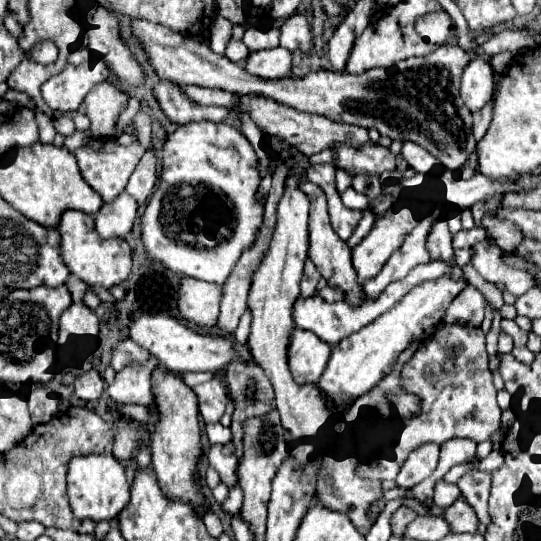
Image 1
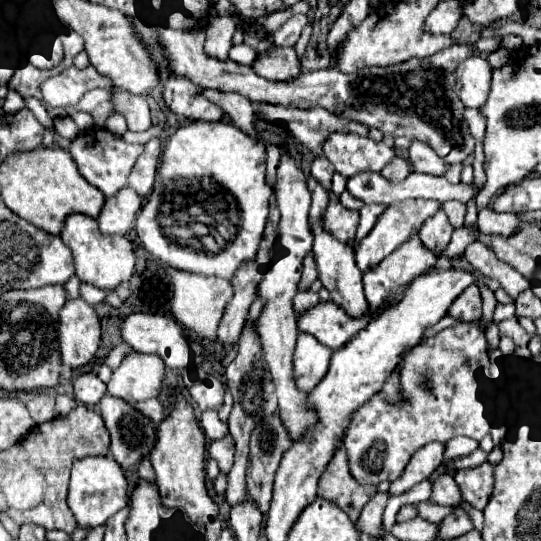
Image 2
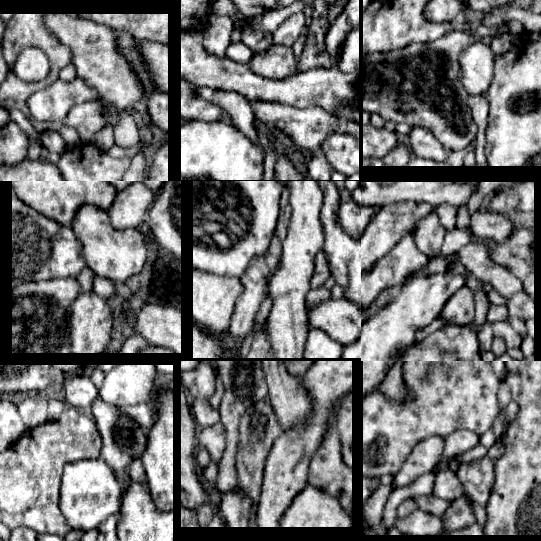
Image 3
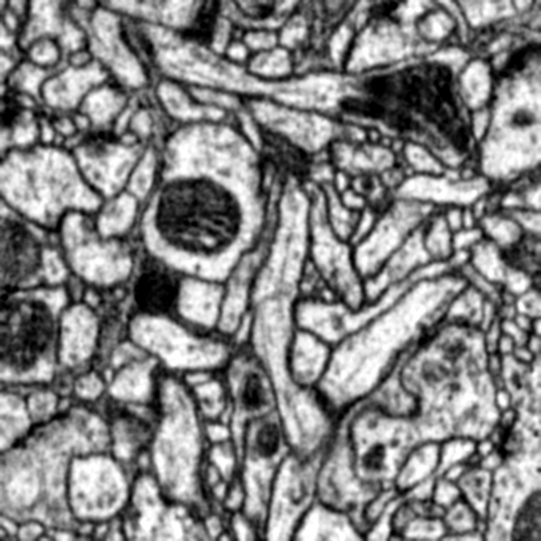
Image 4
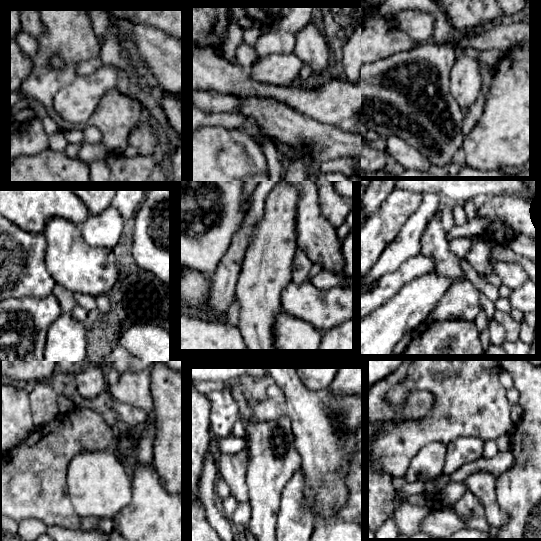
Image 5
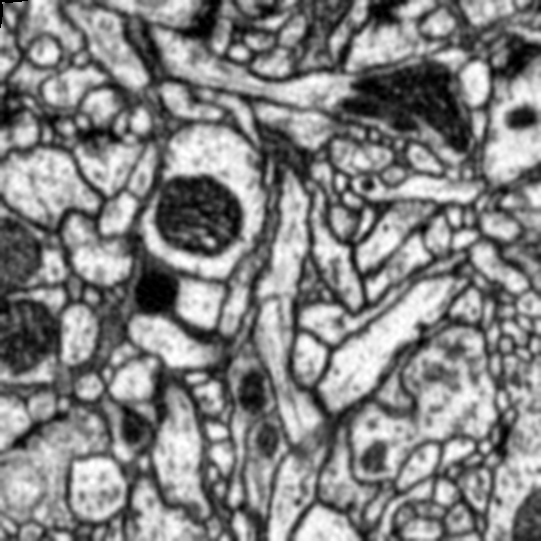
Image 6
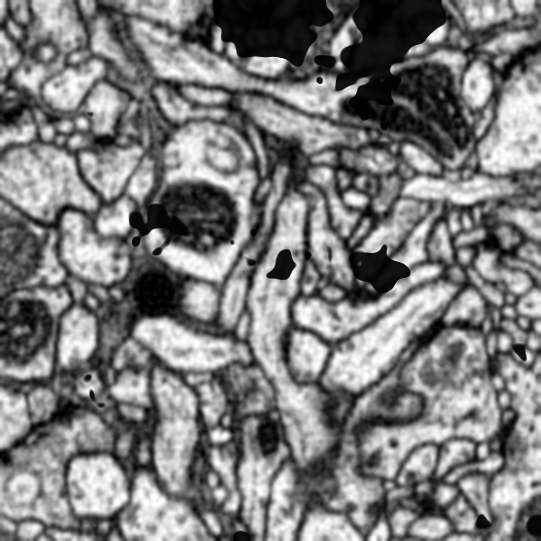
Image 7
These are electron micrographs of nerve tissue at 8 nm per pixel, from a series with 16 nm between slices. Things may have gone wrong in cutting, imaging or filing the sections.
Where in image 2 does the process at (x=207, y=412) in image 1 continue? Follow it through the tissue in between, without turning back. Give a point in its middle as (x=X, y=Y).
(x=209, y=396)

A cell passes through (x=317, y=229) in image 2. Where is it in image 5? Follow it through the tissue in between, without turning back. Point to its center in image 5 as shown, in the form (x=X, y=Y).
(x=317, y=238)

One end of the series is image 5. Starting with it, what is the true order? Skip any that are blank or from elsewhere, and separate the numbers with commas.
5, 7, 1, 4, 6, 3, 2

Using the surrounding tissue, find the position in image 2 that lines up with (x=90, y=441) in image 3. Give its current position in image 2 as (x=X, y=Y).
(x=98, y=437)

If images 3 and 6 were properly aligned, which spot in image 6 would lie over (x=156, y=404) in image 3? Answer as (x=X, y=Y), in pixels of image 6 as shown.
(x=164, y=400)

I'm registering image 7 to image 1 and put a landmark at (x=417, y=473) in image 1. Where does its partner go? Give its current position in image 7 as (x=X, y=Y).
(x=417, y=473)

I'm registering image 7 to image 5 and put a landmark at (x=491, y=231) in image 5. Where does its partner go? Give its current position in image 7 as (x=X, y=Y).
(x=498, y=238)

